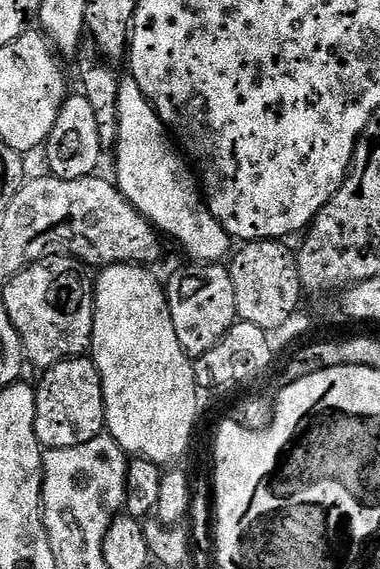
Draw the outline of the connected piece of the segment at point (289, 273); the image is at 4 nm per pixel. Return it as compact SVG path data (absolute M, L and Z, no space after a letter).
M282 240L247 242L228 262L239 319L258 325L265 332L283 324L302 306L304 287L298 275L298 259L286 245Z

